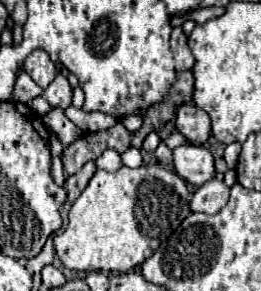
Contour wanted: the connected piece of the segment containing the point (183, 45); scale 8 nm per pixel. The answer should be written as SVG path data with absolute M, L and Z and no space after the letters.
M174 26L172 28L172 34L170 34L170 50L172 50L172 56L176 60L176 68L178 70L190 70L194 66L194 56L188 48L188 42L186 42L186 34L182 32L180 26Z

